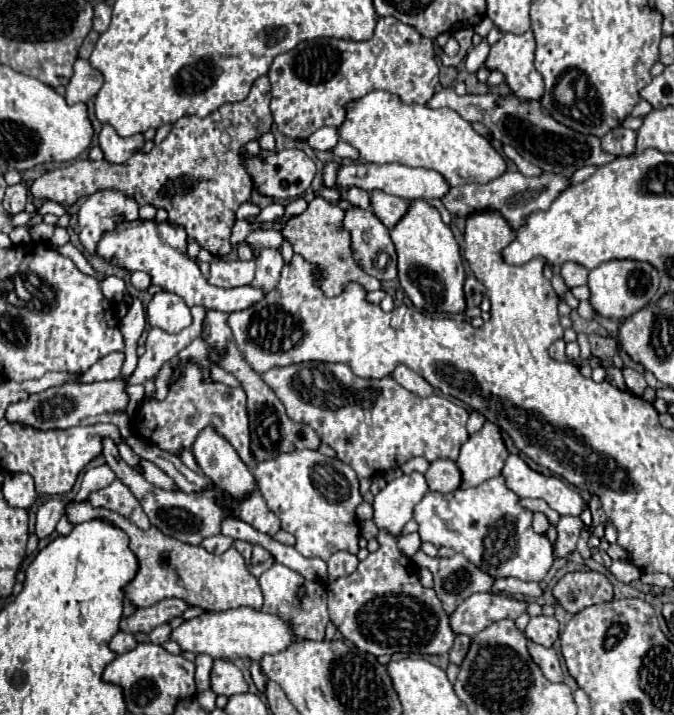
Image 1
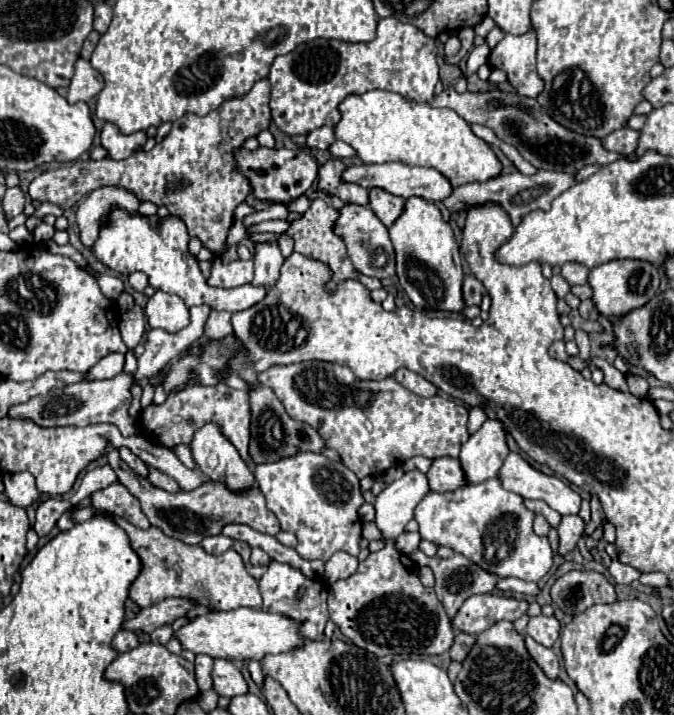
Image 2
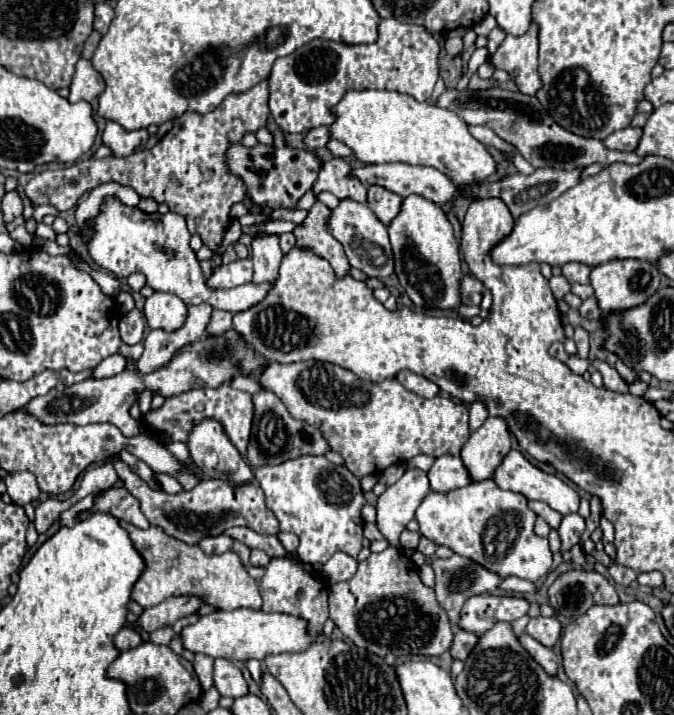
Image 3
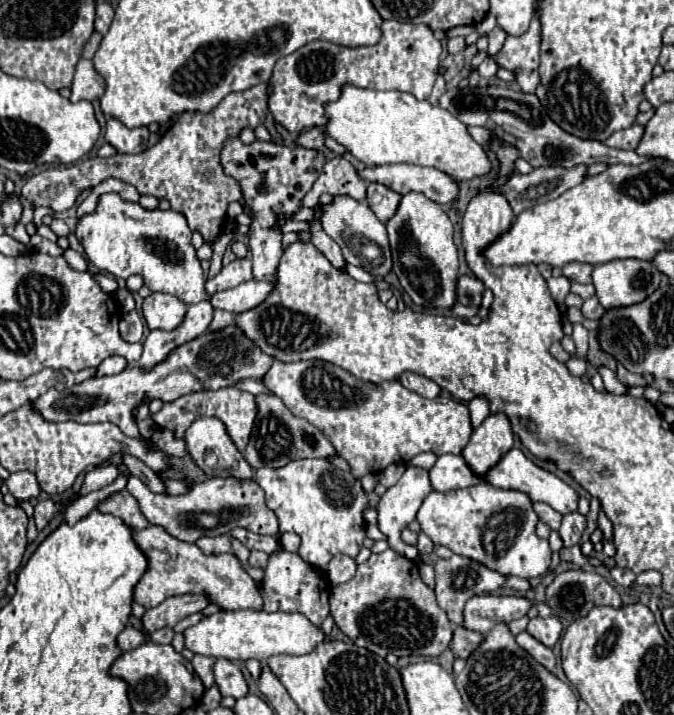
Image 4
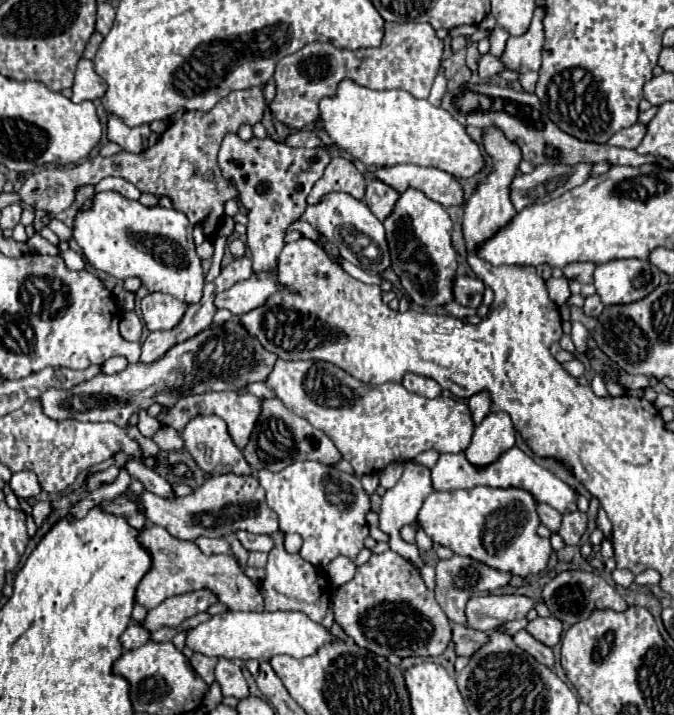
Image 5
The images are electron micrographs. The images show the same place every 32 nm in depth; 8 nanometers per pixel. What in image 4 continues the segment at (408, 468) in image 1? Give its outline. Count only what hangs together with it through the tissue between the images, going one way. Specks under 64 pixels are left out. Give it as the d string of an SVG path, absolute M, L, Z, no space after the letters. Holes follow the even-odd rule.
M424 452L424 454L418 454L418 456L414 456L412 460L410 460L410 464L412 466L420 466L420 468L426 468L426 470L430 470L432 466L434 466L434 462L436 462L436 454L434 452Z

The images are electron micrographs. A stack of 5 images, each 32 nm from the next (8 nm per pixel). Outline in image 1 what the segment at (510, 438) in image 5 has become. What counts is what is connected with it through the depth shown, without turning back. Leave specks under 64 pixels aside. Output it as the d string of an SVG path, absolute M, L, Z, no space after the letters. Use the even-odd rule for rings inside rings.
M486 422L480 432L462 444L456 460L462 472L462 488L472 488L498 476L506 458L508 450L498 424Z

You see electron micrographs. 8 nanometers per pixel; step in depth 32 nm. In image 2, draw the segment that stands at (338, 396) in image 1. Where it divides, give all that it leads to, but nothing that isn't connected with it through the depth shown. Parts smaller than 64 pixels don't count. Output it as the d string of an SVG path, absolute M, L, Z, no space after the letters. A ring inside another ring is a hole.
M332 362L274 364L258 374L260 384L274 390L286 412L310 424L336 450L342 462L358 476L380 476L390 466L400 466L414 456L458 458L462 442L468 440L468 408L444 396L422 398L406 390L394 378L380 382L360 380L346 366Z

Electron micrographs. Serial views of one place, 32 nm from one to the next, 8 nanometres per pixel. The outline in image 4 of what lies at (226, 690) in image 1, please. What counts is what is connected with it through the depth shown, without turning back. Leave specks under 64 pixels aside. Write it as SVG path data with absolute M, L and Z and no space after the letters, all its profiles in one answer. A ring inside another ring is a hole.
M218 658L216 666L214 666L214 678L216 684L222 692L222 696L234 696L234 698L242 698L248 694L248 684L242 676L242 670L226 660L226 658Z

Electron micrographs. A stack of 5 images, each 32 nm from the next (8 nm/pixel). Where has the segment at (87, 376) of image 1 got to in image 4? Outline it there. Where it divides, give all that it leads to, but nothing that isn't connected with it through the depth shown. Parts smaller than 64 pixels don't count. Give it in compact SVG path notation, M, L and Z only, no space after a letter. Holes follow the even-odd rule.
M110 356L98 366L98 376L108 376L108 374L118 374L128 366L126 358L122 356Z

